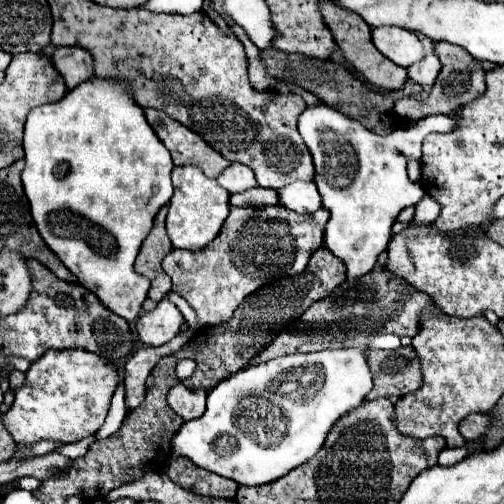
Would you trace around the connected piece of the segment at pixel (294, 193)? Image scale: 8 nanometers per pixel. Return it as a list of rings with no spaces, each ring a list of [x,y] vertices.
[[[296,180],[282,190],[278,190],[280,204],[298,212],[298,214],[310,214],[322,208],[322,196],[318,194],[318,188],[314,182],[302,182]]]

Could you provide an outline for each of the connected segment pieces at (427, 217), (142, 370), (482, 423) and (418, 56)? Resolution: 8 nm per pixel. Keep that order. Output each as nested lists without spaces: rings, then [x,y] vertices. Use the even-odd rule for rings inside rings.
[[[424,196],[420,204],[416,204],[416,216],[412,222],[416,224],[432,224],[440,214],[440,204],[430,196]]]
[[[186,330],[186,332],[180,332],[176,338],[172,338],[164,346],[158,346],[158,348],[144,346],[126,362],[124,382],[126,382],[126,406],[128,406],[128,410],[134,410],[134,408],[144,404],[146,378],[150,376],[150,372],[158,364],[158,360],[168,356],[168,354],[178,352],[190,340],[190,336],[192,336],[192,330]]]
[[[470,414],[460,422],[460,434],[464,434],[466,440],[478,440],[488,426],[490,426],[490,418],[486,414]]]
[[[380,26],[372,30],[372,40],[388,60],[402,68],[408,68],[424,58],[424,46],[410,30],[398,26]]]

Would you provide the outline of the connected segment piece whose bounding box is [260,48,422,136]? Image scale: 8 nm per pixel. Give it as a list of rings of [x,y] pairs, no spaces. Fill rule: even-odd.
[[[270,48],[270,50],[262,50],[260,56],[262,56],[270,76],[274,76],[276,80],[286,80],[290,84],[296,84],[296,86],[312,92],[314,96],[318,96],[328,106],[344,112],[346,116],[362,122],[368,130],[382,134],[382,136],[390,134],[398,126],[406,124],[406,120],[396,116],[394,102],[398,98],[414,94],[414,90],[422,92],[422,86],[412,82],[412,80],[408,80],[404,84],[404,88],[400,88],[398,92],[376,92],[368,84],[358,80],[354,74],[350,74],[342,64],[336,64],[336,62],[330,62],[330,60],[320,60],[320,58],[310,58],[310,56],[304,56],[304,54],[286,54],[286,52],[278,52],[276,48]],[[382,116],[384,116],[384,130],[382,130]]]

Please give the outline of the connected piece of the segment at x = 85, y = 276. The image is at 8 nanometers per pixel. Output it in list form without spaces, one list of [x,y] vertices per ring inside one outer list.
[[[94,76],[92,80],[88,80],[88,84],[80,84],[80,88],[74,88],[72,92],[66,92],[58,102],[38,106],[28,114],[26,130],[24,130],[24,152],[26,152],[26,158],[24,158],[26,168],[22,172],[22,184],[24,184],[24,192],[26,192],[28,202],[30,202],[30,212],[32,212],[32,218],[36,220],[36,228],[38,228],[40,236],[44,238],[48,248],[62,260],[62,264],[66,268],[70,268],[70,272],[76,276],[76,280],[100,298],[104,308],[108,308],[110,312],[126,318],[128,322],[136,320],[140,316],[142,302],[146,300],[150,282],[144,276],[134,272],[134,260],[140,252],[140,246],[142,246],[144,238],[152,230],[154,216],[172,198],[170,174],[172,174],[172,168],[174,168],[168,148],[154,134],[152,126],[148,124],[148,120],[144,116],[144,110],[136,104],[136,100],[132,100],[132,96],[128,96],[128,92],[124,92],[124,84],[120,84],[120,80],[100,80],[100,78]]]

